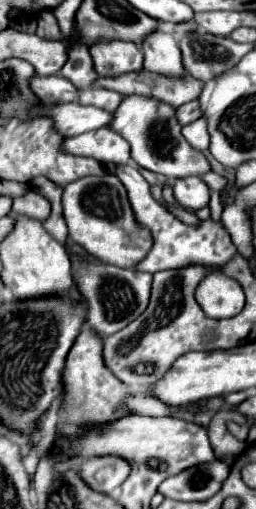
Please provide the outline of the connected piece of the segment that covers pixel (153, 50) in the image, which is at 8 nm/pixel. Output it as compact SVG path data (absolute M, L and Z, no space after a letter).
M157 30L143 40L143 68L157 72L161 76L185 76L185 66L181 62L181 52L177 42L169 32Z

